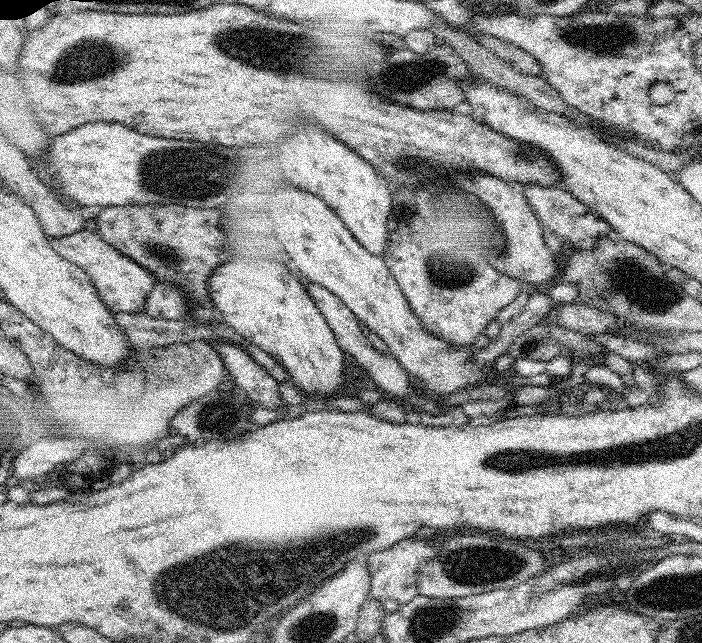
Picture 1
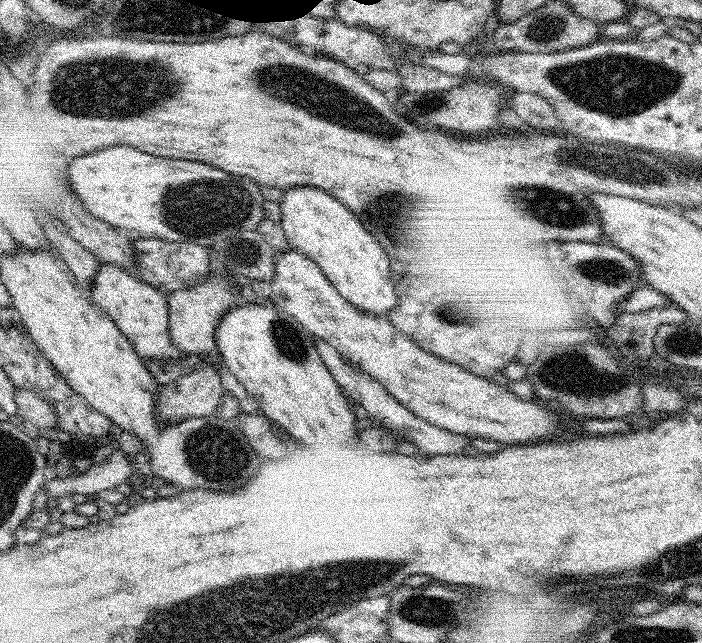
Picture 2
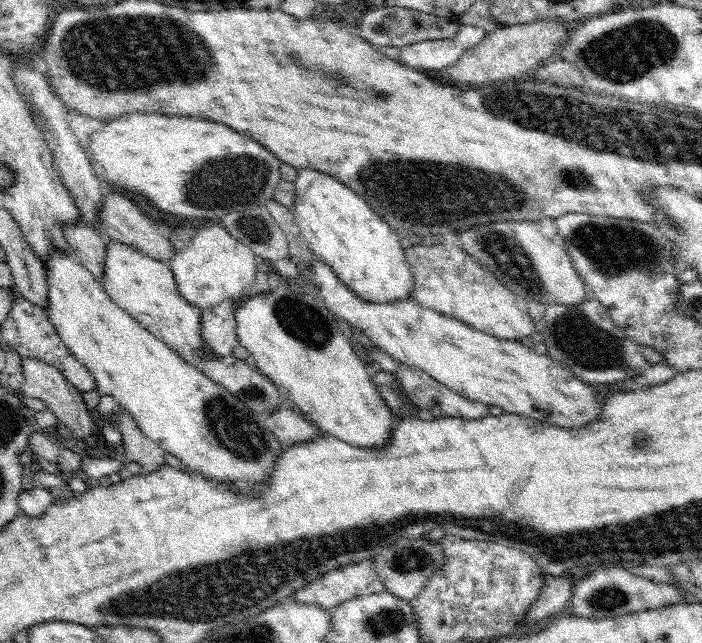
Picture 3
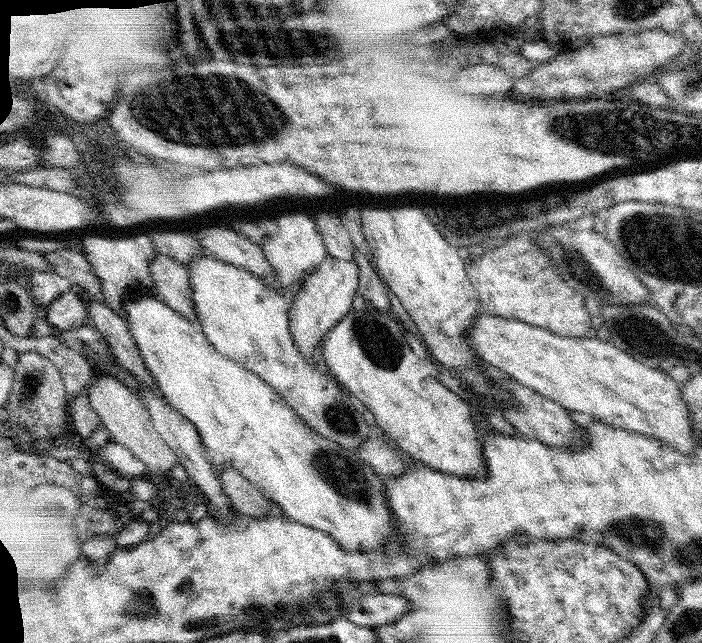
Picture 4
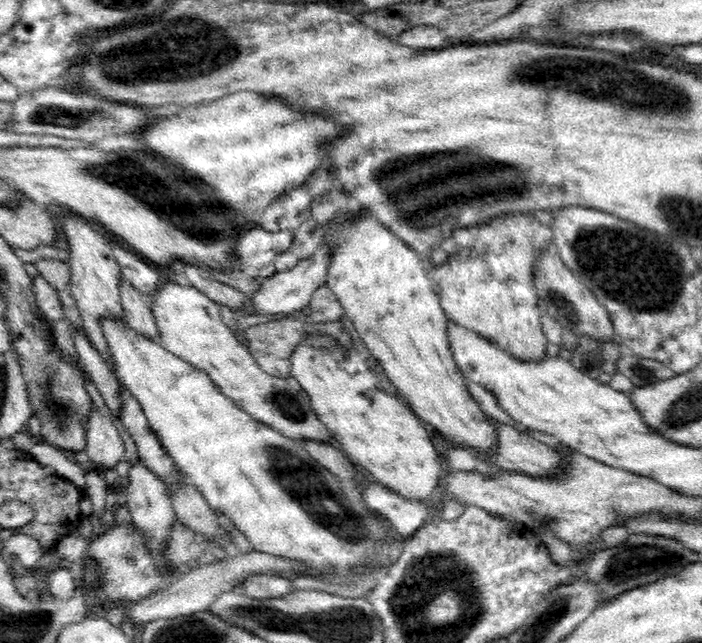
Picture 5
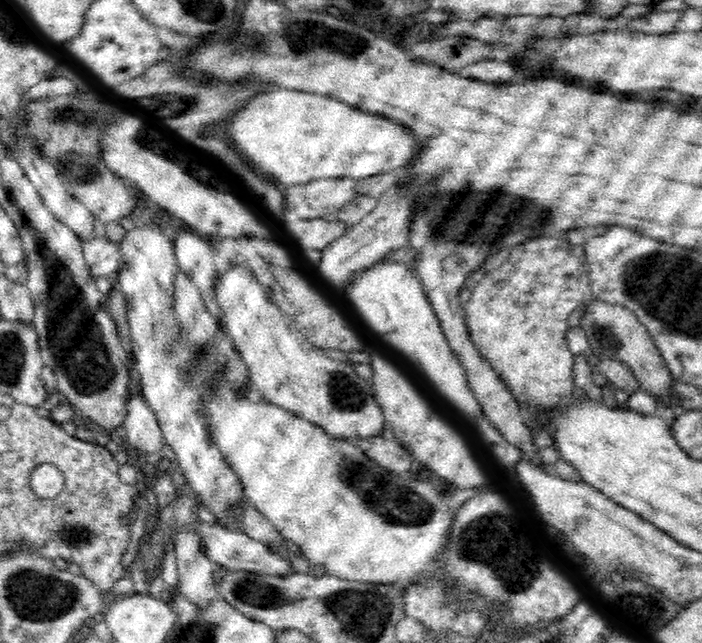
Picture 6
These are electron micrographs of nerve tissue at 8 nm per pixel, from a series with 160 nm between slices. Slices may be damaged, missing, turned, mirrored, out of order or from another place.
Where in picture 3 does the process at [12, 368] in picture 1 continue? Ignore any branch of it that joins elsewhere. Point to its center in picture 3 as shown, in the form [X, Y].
[42, 381]

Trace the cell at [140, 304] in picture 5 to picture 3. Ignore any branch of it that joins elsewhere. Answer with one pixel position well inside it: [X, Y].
[88, 246]

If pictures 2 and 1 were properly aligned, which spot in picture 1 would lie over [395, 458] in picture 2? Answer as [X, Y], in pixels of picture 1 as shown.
[402, 428]

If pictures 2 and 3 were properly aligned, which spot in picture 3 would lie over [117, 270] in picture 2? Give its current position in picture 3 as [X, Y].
[113, 240]

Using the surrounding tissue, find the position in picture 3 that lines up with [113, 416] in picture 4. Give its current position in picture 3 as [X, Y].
[47, 397]

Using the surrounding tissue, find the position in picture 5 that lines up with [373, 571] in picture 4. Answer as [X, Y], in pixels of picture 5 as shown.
[295, 553]

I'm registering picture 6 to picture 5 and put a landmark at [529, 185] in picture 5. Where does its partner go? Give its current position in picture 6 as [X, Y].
[568, 217]

